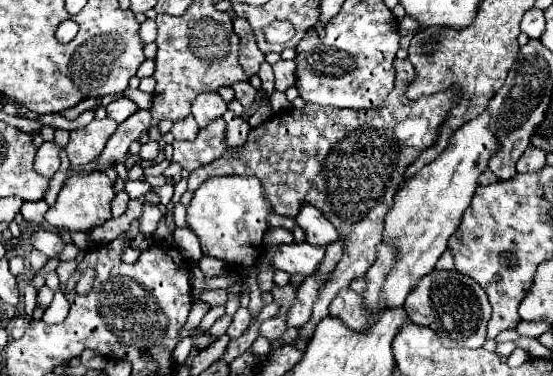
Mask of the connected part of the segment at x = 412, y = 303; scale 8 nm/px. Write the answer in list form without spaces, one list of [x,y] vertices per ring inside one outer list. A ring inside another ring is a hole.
[[[433,270],[421,278],[417,288],[407,296],[405,310],[415,324],[437,332],[447,348],[481,348],[485,342],[487,322],[491,318],[491,306],[485,290],[463,274],[457,274],[457,270]]]

